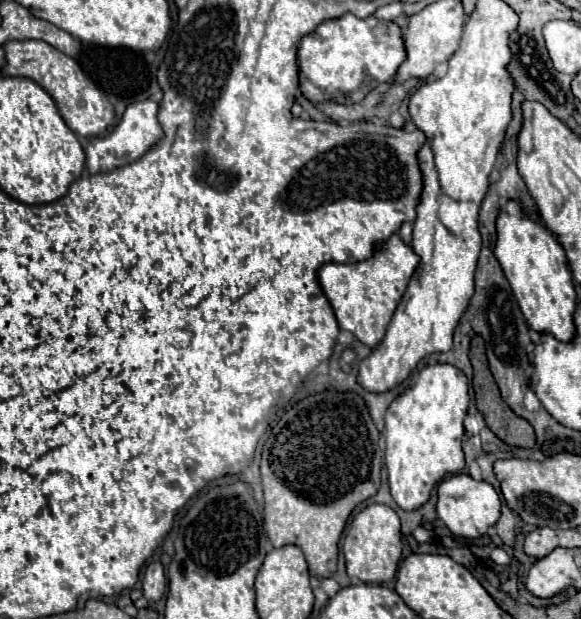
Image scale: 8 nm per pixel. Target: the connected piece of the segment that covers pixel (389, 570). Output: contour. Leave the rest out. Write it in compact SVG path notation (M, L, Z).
M370 504L360 510L350 522L342 550L350 578L360 578L366 584L392 580L402 558L402 532L396 512L384 504Z

